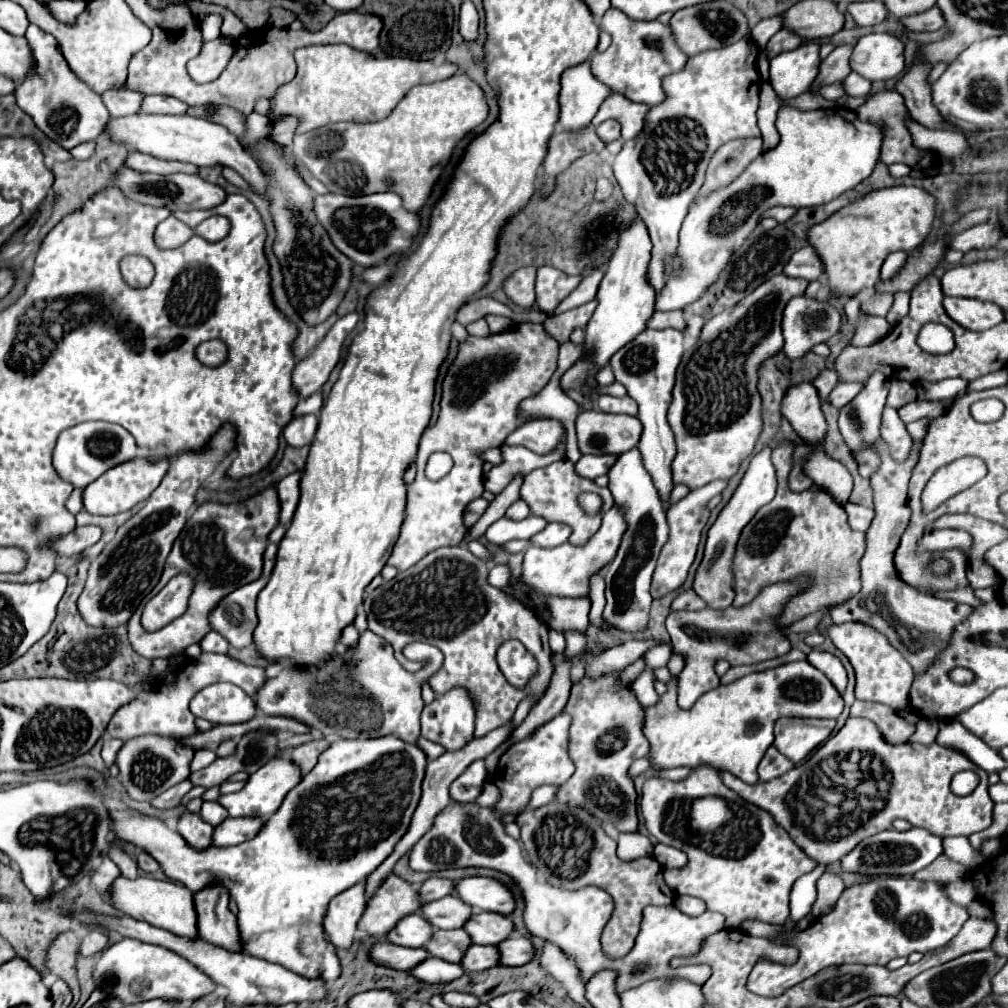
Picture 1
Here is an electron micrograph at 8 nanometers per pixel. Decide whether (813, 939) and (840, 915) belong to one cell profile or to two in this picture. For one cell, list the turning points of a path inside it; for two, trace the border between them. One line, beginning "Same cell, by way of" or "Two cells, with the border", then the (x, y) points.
Same cell, by way of (821, 946)

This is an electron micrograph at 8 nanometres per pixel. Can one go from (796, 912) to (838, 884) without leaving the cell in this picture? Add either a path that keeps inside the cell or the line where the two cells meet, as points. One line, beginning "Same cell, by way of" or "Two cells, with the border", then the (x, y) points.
Two cells, with the border (812, 916), (812, 909), (817, 899), (816, 881), (827, 871)

